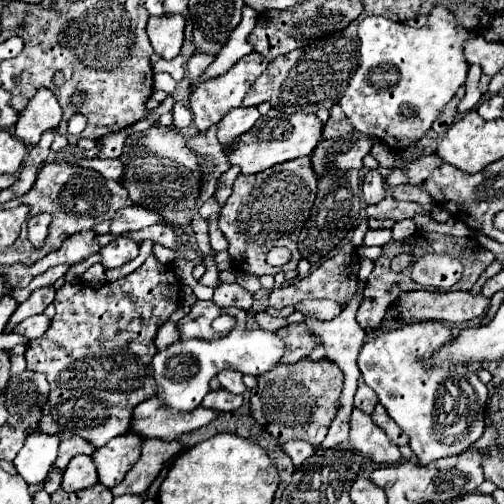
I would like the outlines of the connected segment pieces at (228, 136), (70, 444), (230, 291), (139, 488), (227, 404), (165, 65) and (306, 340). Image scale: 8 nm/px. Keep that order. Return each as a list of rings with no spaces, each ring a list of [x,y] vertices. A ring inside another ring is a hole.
[[[238,107],[238,109],[228,111],[218,121],[218,141],[220,141],[222,149],[232,151],[236,137],[250,131],[254,127],[254,123],[258,121],[258,117],[260,117],[260,113],[256,107]]]
[[[74,435],[74,437],[64,439],[64,441],[60,443],[60,451],[58,451],[58,459],[56,459],[54,467],[58,467],[58,469],[64,471],[64,467],[68,465],[68,461],[70,461],[74,455],[78,455],[78,453],[94,455],[94,451],[96,451],[96,447],[94,447],[90,441],[86,441],[86,439],[82,439],[82,437]]]
[[[222,283],[218,289],[214,289],[214,303],[218,307],[238,307],[244,311],[250,311],[252,307],[252,295],[242,289],[238,283]]]
[[[144,439],[142,453],[138,463],[128,471],[126,479],[112,489],[112,495],[126,493],[144,493],[160,475],[164,463],[182,451],[180,441],[160,441],[160,439]]]
[[[226,389],[210,391],[202,401],[202,407],[214,409],[214,411],[236,411],[240,405],[242,405],[242,395],[228,393]]]
[[[180,53],[178,57],[170,59],[170,61],[160,59],[160,61],[154,65],[154,71],[156,71],[156,73],[158,73],[158,71],[170,73],[170,75],[174,77],[174,81],[176,81],[176,83],[178,83],[178,81],[182,81],[182,79],[186,77],[186,69],[184,69],[184,57],[182,57],[182,53]]]
[[[306,323],[286,325],[286,327],[278,329],[276,335],[280,335],[280,339],[286,345],[286,353],[282,355],[284,365],[296,363],[300,357],[310,355],[312,347],[314,347],[314,335],[310,335],[310,331],[306,331]]]

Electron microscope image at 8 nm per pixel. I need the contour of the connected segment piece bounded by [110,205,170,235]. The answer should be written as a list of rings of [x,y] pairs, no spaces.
[[[132,205],[132,207],[124,207],[124,209],[116,211],[110,233],[118,235],[124,231],[138,231],[138,229],[144,229],[150,225],[170,225],[170,223],[166,223],[166,219],[160,217],[156,211]]]

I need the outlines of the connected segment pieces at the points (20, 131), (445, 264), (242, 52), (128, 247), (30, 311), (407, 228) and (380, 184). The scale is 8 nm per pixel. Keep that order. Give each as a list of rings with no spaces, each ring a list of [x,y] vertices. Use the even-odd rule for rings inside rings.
[[[38,89],[34,99],[30,99],[26,111],[20,113],[14,125],[14,135],[24,143],[36,145],[42,133],[58,127],[62,119],[62,107],[50,89]]]
[[[424,255],[412,265],[412,279],[425,287],[450,290],[462,279],[462,263],[448,255]]]
[[[248,5],[242,7],[242,21],[240,25],[232,31],[230,41],[220,49],[220,55],[216,55],[216,59],[212,61],[212,65],[200,75],[200,79],[188,87],[188,93],[192,93],[200,83],[214,79],[222,73],[226,73],[230,67],[234,67],[242,57],[246,57],[248,53],[252,53],[252,45],[246,41],[246,37],[252,33],[256,25],[256,11]]]
[[[118,237],[112,243],[104,245],[100,249],[100,255],[102,255],[100,263],[104,269],[116,269],[116,267],[122,267],[124,263],[136,259],[138,243],[134,243],[132,239],[126,239],[126,237]]]
[[[44,287],[44,289],[36,289],[30,293],[30,297],[18,305],[18,309],[12,313],[10,321],[6,323],[6,331],[12,333],[12,329],[22,323],[26,317],[44,313],[44,309],[54,301],[54,287]]]
[[[402,219],[402,221],[396,221],[396,225],[392,227],[392,233],[394,233],[394,241],[400,241],[400,239],[406,239],[410,237],[412,233],[416,233],[416,223],[414,219]]]
[[[378,169],[370,171],[370,173],[364,177],[364,183],[362,183],[362,195],[364,195],[366,205],[376,205],[376,203],[380,203],[380,201],[386,197],[386,191],[384,191],[384,179],[382,179],[382,175],[378,173]]]

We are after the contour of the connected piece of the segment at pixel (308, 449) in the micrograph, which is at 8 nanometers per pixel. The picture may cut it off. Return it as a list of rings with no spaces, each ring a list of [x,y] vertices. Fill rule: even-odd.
[[[300,439],[288,441],[286,445],[282,445],[282,449],[292,457],[296,467],[300,467],[314,453],[314,447],[310,443],[306,443],[306,441],[300,441]]]

